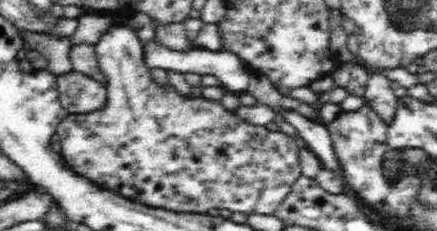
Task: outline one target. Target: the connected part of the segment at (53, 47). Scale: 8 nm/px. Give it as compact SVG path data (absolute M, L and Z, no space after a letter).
M20 30L20 36L27 48L39 51L48 61L48 70L56 77L72 72L69 59L71 43L67 37L49 36L49 34Z

